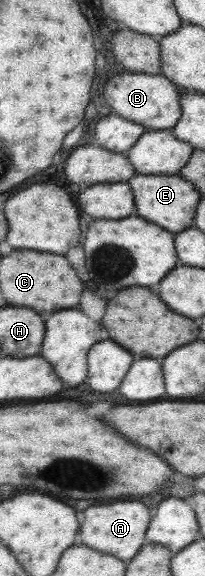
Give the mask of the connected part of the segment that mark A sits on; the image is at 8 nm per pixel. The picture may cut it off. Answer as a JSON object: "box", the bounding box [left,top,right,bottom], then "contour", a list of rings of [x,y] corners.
{"box":[78,502,150,560],"contour":[[[112,502],[104,506],[88,506],[84,512],[84,520],[80,524],[78,536],[82,538],[82,544],[98,550],[102,554],[112,554],[120,560],[130,560],[140,550],[146,538],[146,529],[150,522],[150,512],[142,502]]]}

